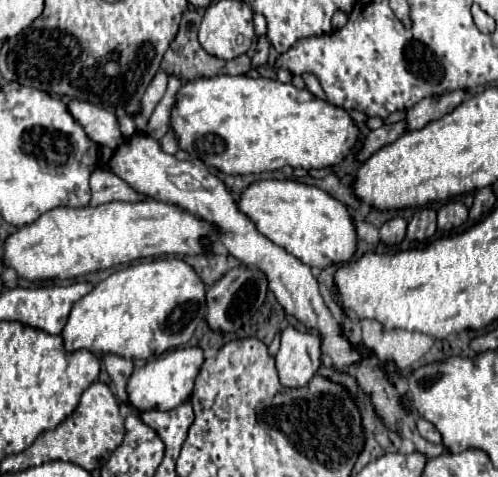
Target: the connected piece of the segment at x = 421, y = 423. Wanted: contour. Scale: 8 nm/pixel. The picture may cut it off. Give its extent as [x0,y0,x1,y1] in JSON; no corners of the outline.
[417,419,441,443]

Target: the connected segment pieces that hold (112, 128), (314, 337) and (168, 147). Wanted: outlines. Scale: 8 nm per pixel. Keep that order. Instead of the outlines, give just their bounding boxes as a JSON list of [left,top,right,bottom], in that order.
[[69,101,125,149],[275,327,321,387],[160,130,179,155]]

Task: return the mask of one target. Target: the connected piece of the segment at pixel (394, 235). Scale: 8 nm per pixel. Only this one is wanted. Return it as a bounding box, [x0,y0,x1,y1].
[379,217,407,247]

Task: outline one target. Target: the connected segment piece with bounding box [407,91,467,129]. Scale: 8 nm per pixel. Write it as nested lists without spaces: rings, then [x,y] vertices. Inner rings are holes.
[[[451,91],[439,97],[421,99],[415,107],[407,111],[407,129],[421,129],[429,121],[451,113],[465,97],[467,97],[467,91]]]

